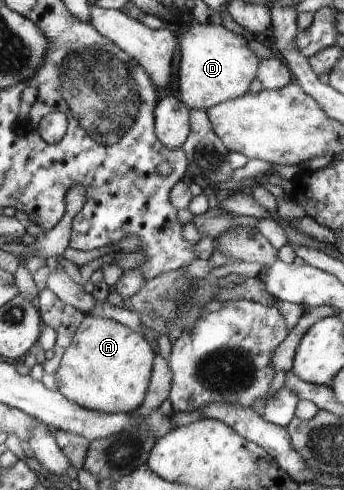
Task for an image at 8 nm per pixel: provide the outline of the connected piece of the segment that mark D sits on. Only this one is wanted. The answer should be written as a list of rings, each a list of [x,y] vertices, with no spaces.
[[[214,22],[187,23],[180,42],[180,69],[178,69],[178,95],[188,109],[213,108],[222,102],[244,95],[256,79],[260,59],[252,52],[249,39]]]

